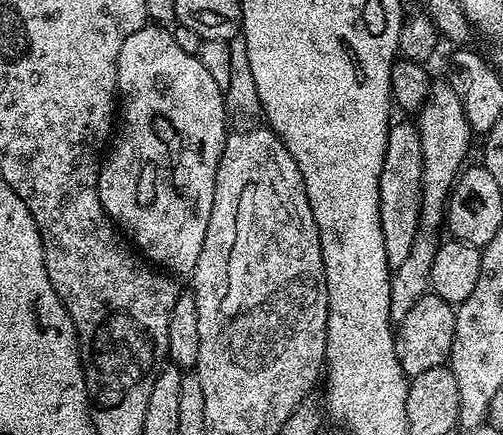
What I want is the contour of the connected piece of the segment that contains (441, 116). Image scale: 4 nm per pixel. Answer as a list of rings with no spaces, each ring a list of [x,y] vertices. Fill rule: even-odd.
[[[432,84],[431,93],[427,96],[427,104],[418,110],[417,128],[421,155],[423,156],[423,202],[419,212],[419,234],[413,239],[413,247],[409,250],[409,259],[401,263],[391,274],[391,302],[389,311],[392,322],[397,323],[409,315],[413,303],[421,299],[431,288],[431,268],[441,244],[441,237],[435,232],[445,225],[447,202],[451,190],[468,160],[467,152],[471,149],[473,134],[471,124],[461,105],[461,99],[450,84]],[[464,160],[464,161],[463,161]]]

